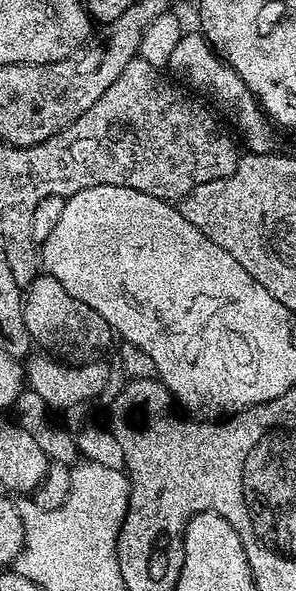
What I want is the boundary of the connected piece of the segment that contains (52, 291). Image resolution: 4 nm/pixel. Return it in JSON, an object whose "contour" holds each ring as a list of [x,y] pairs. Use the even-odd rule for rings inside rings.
{"contour":[[[50,274],[37,275],[31,286],[23,292],[23,297],[24,320],[33,344],[53,356],[92,355],[110,346],[114,340],[112,326],[98,317],[90,305],[82,305],[82,301],[70,297],[62,283]]]}

